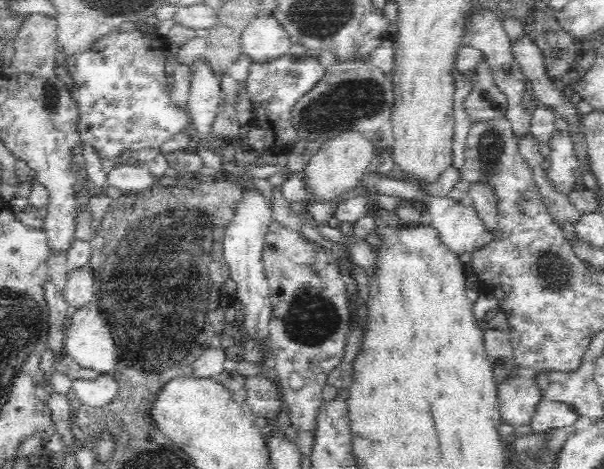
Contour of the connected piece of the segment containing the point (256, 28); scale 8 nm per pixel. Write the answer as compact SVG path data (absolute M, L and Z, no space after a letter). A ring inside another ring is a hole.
M274 16L255 17L240 35L240 52L249 57L251 64L266 63L290 54L291 45L290 37Z

